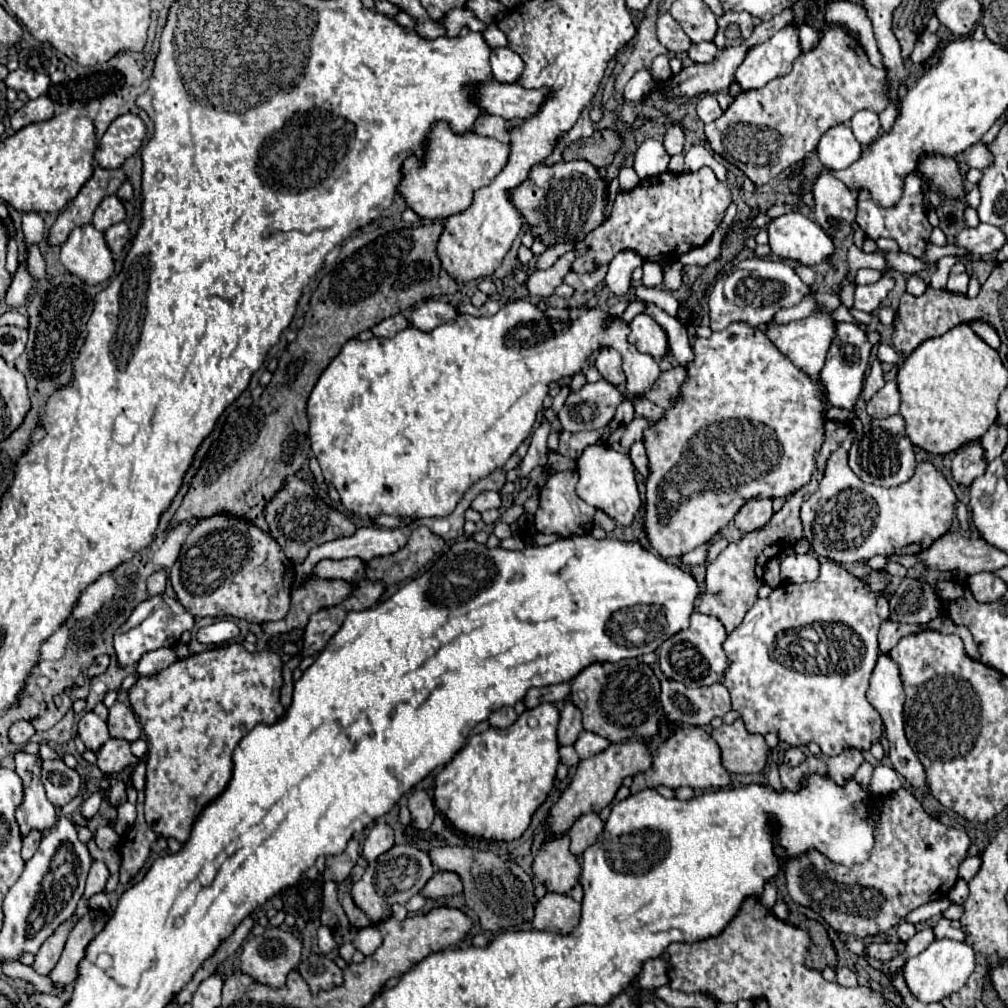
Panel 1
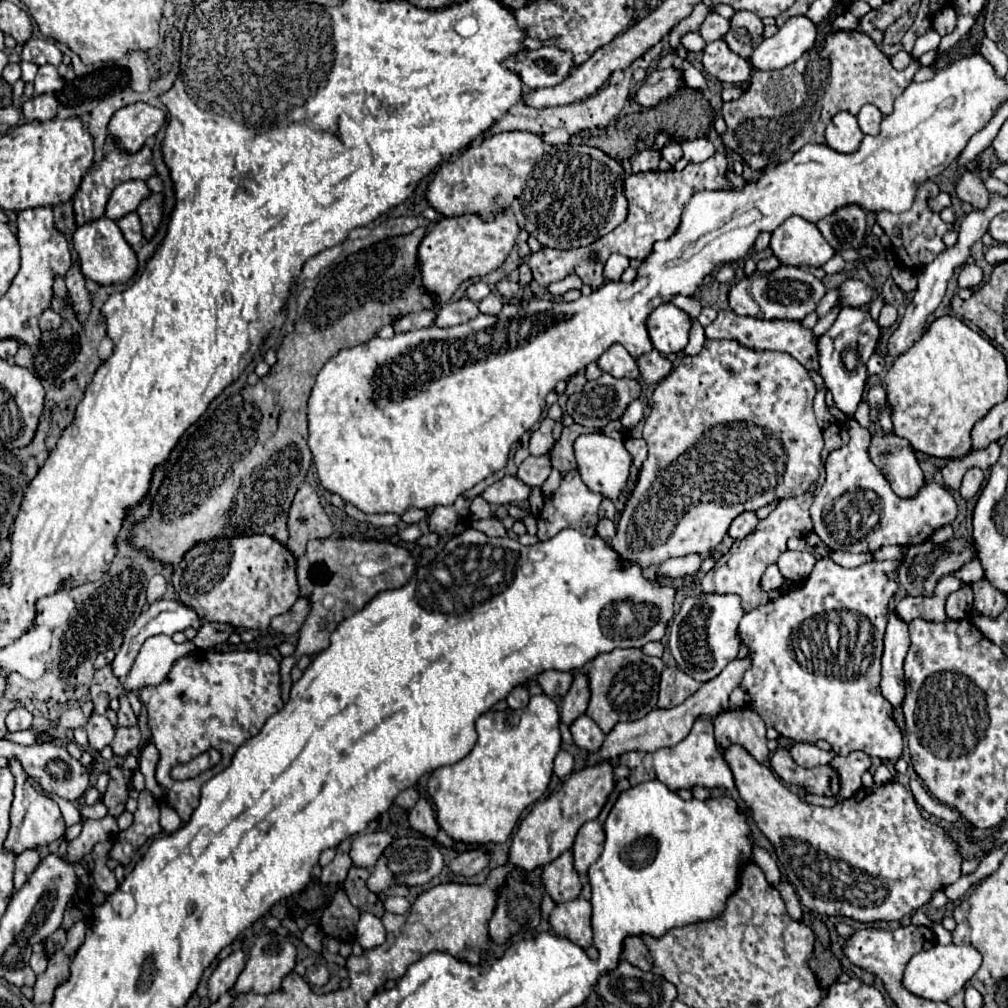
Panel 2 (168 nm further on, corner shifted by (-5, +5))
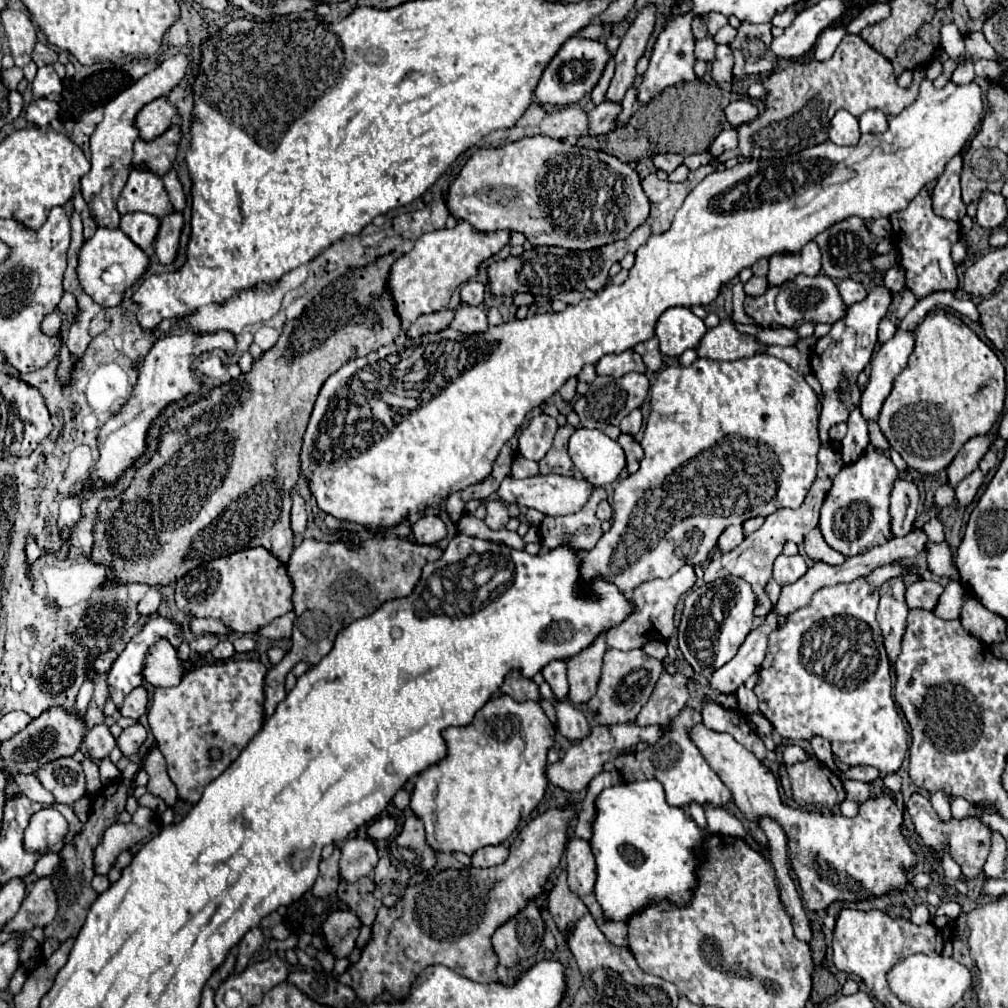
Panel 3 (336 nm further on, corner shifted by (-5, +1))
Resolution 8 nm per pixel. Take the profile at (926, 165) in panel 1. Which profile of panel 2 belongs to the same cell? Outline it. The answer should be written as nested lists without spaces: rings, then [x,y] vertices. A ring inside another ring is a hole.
[[[965,171],[965,175],[957,181],[955,193],[961,201],[969,201],[975,209],[985,209],[989,205],[989,191],[985,189],[979,175]]]

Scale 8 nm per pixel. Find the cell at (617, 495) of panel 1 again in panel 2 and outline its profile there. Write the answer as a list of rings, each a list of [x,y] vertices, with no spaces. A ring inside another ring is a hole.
[[[587,433],[579,435],[575,439],[575,459],[577,459],[577,469],[589,489],[595,489],[595,493],[603,493],[607,499],[619,497],[621,489],[627,483],[629,477],[629,467],[631,467],[631,455],[623,447],[623,441],[611,439],[603,433]]]

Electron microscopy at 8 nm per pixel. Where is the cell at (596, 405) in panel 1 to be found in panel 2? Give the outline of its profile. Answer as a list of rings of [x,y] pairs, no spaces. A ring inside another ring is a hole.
[[[603,373],[599,379],[595,381],[587,381],[587,385],[583,387],[581,393],[575,393],[569,397],[567,401],[567,413],[573,417],[575,423],[585,425],[585,427],[595,427],[595,429],[603,429],[609,421],[621,419],[625,407],[639,399],[641,395],[641,385],[637,379],[615,379],[609,373]]]

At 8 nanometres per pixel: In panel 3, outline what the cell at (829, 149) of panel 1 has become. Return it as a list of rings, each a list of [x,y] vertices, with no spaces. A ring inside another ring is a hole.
[[[837,111],[831,119],[829,139],[835,145],[855,145],[859,141],[859,121],[849,111]]]

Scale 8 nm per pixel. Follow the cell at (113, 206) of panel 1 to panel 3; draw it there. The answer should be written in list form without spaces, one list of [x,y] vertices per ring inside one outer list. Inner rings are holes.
[[[133,169],[129,173],[129,179],[117,199],[117,209],[121,215],[131,211],[143,211],[155,217],[163,217],[173,211],[161,177],[141,169]]]

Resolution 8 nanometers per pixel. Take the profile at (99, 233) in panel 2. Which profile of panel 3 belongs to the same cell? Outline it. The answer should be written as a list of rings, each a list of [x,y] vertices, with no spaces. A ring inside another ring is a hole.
[[[99,227],[91,239],[87,239],[79,251],[79,265],[77,275],[81,281],[81,287],[87,295],[93,297],[103,307],[113,307],[123,299],[123,293],[127,287],[131,287],[147,269],[149,259],[147,255],[121,231],[121,229],[107,229]],[[111,267],[121,269],[121,277],[111,277],[107,271]]]

